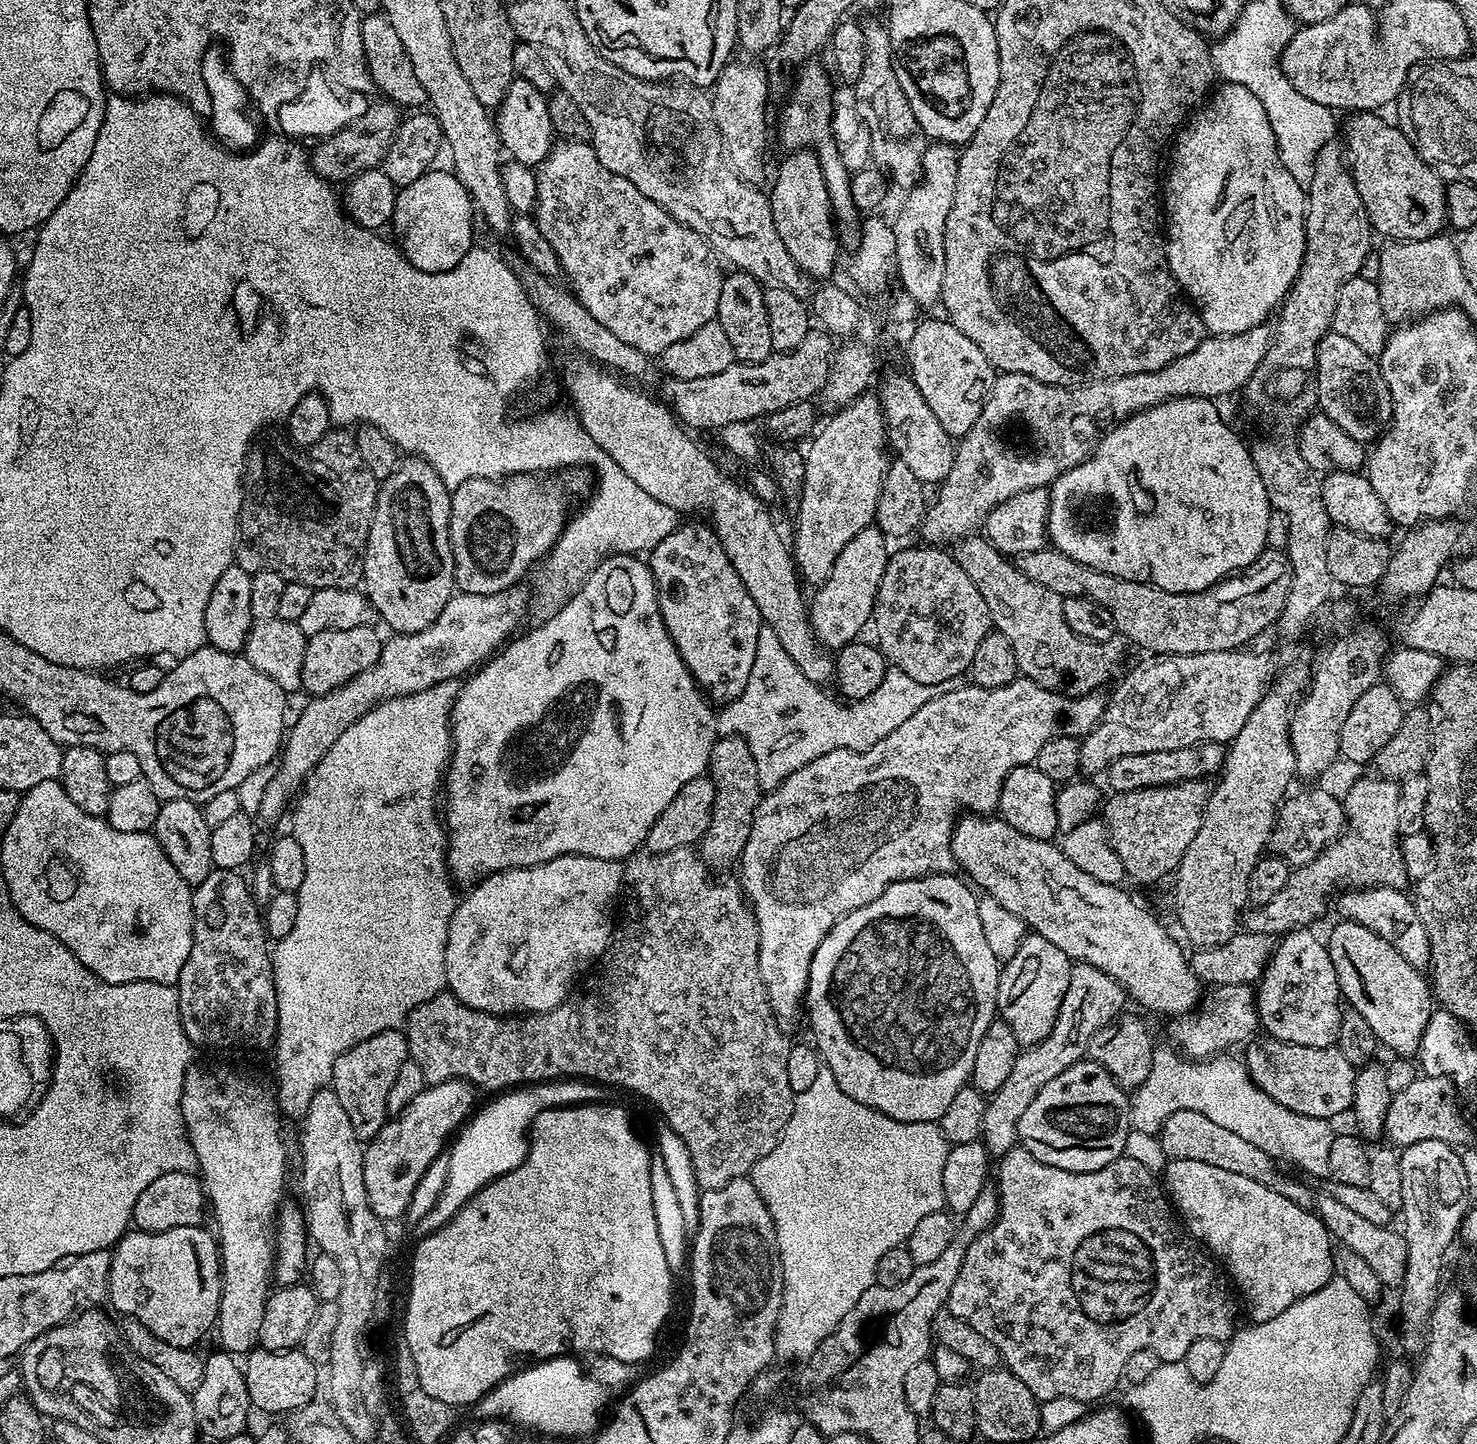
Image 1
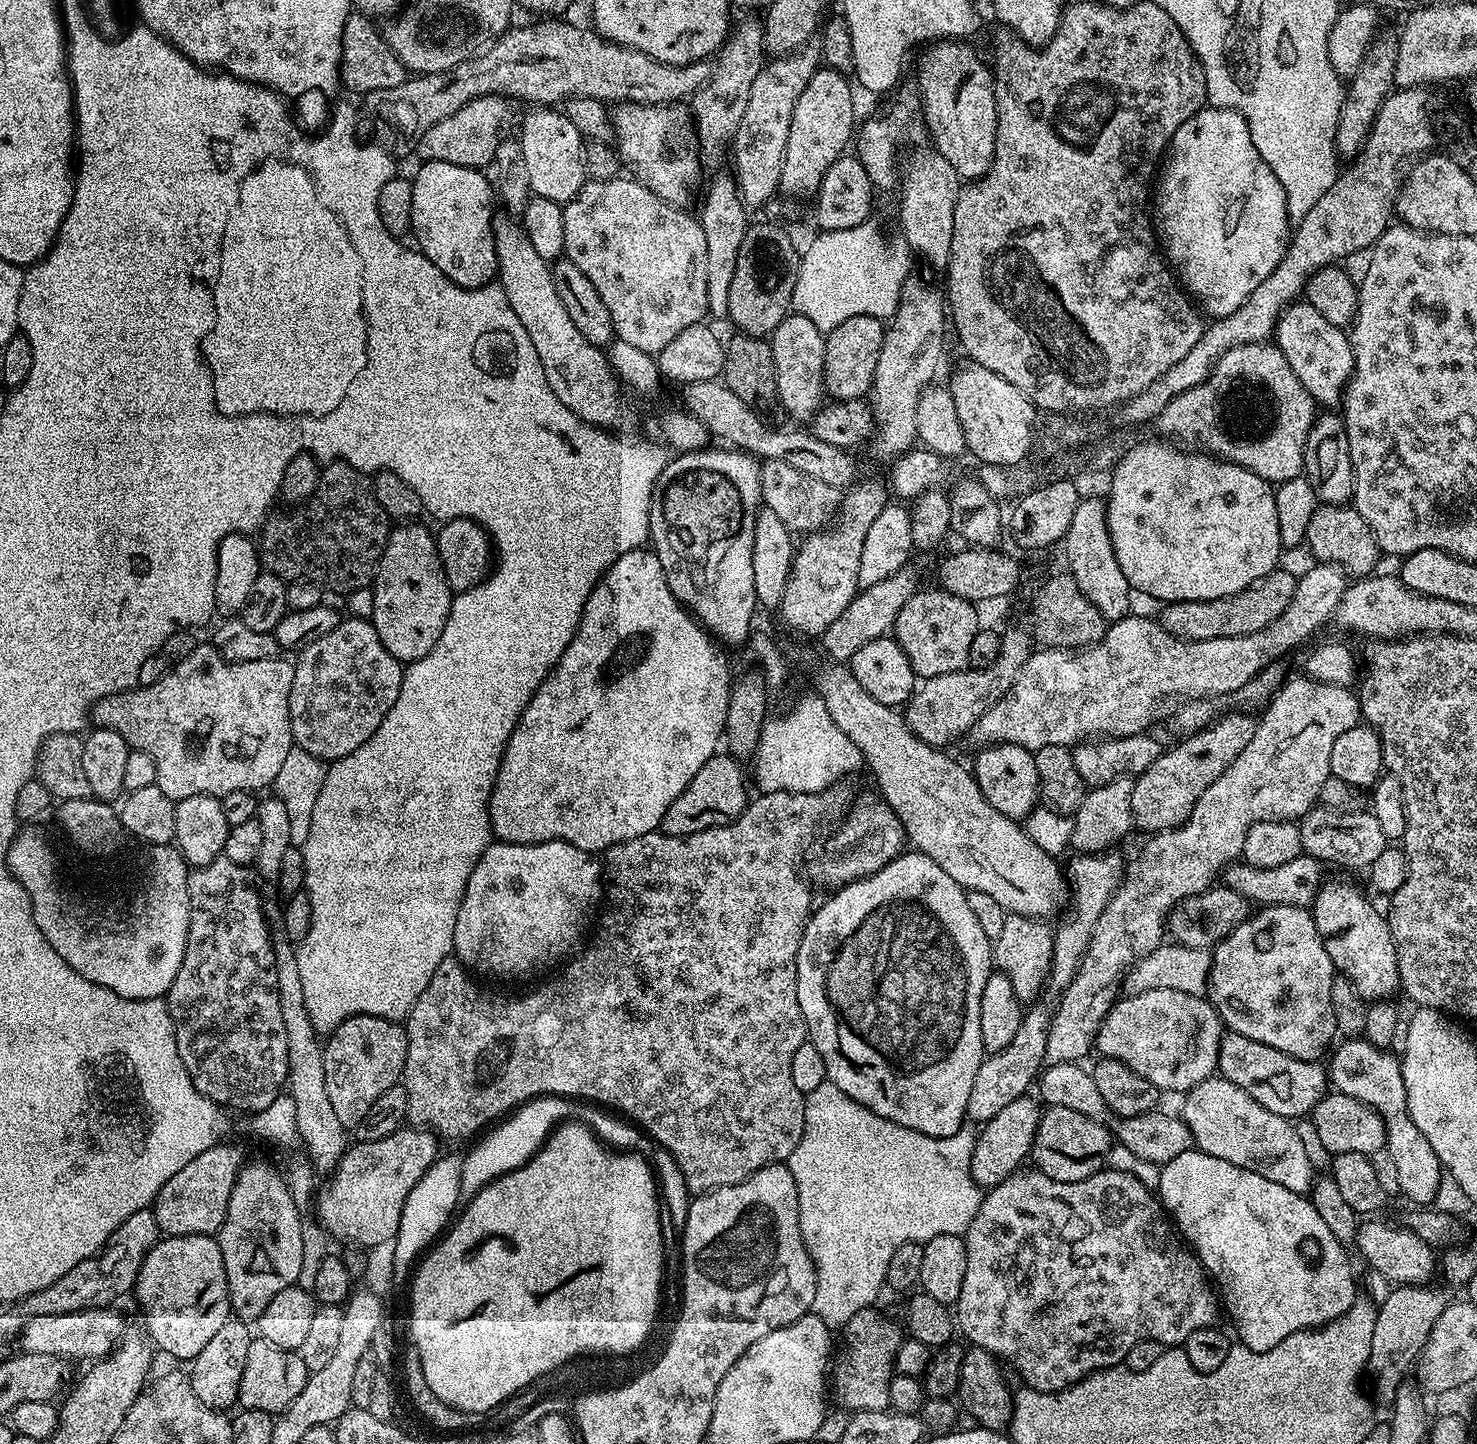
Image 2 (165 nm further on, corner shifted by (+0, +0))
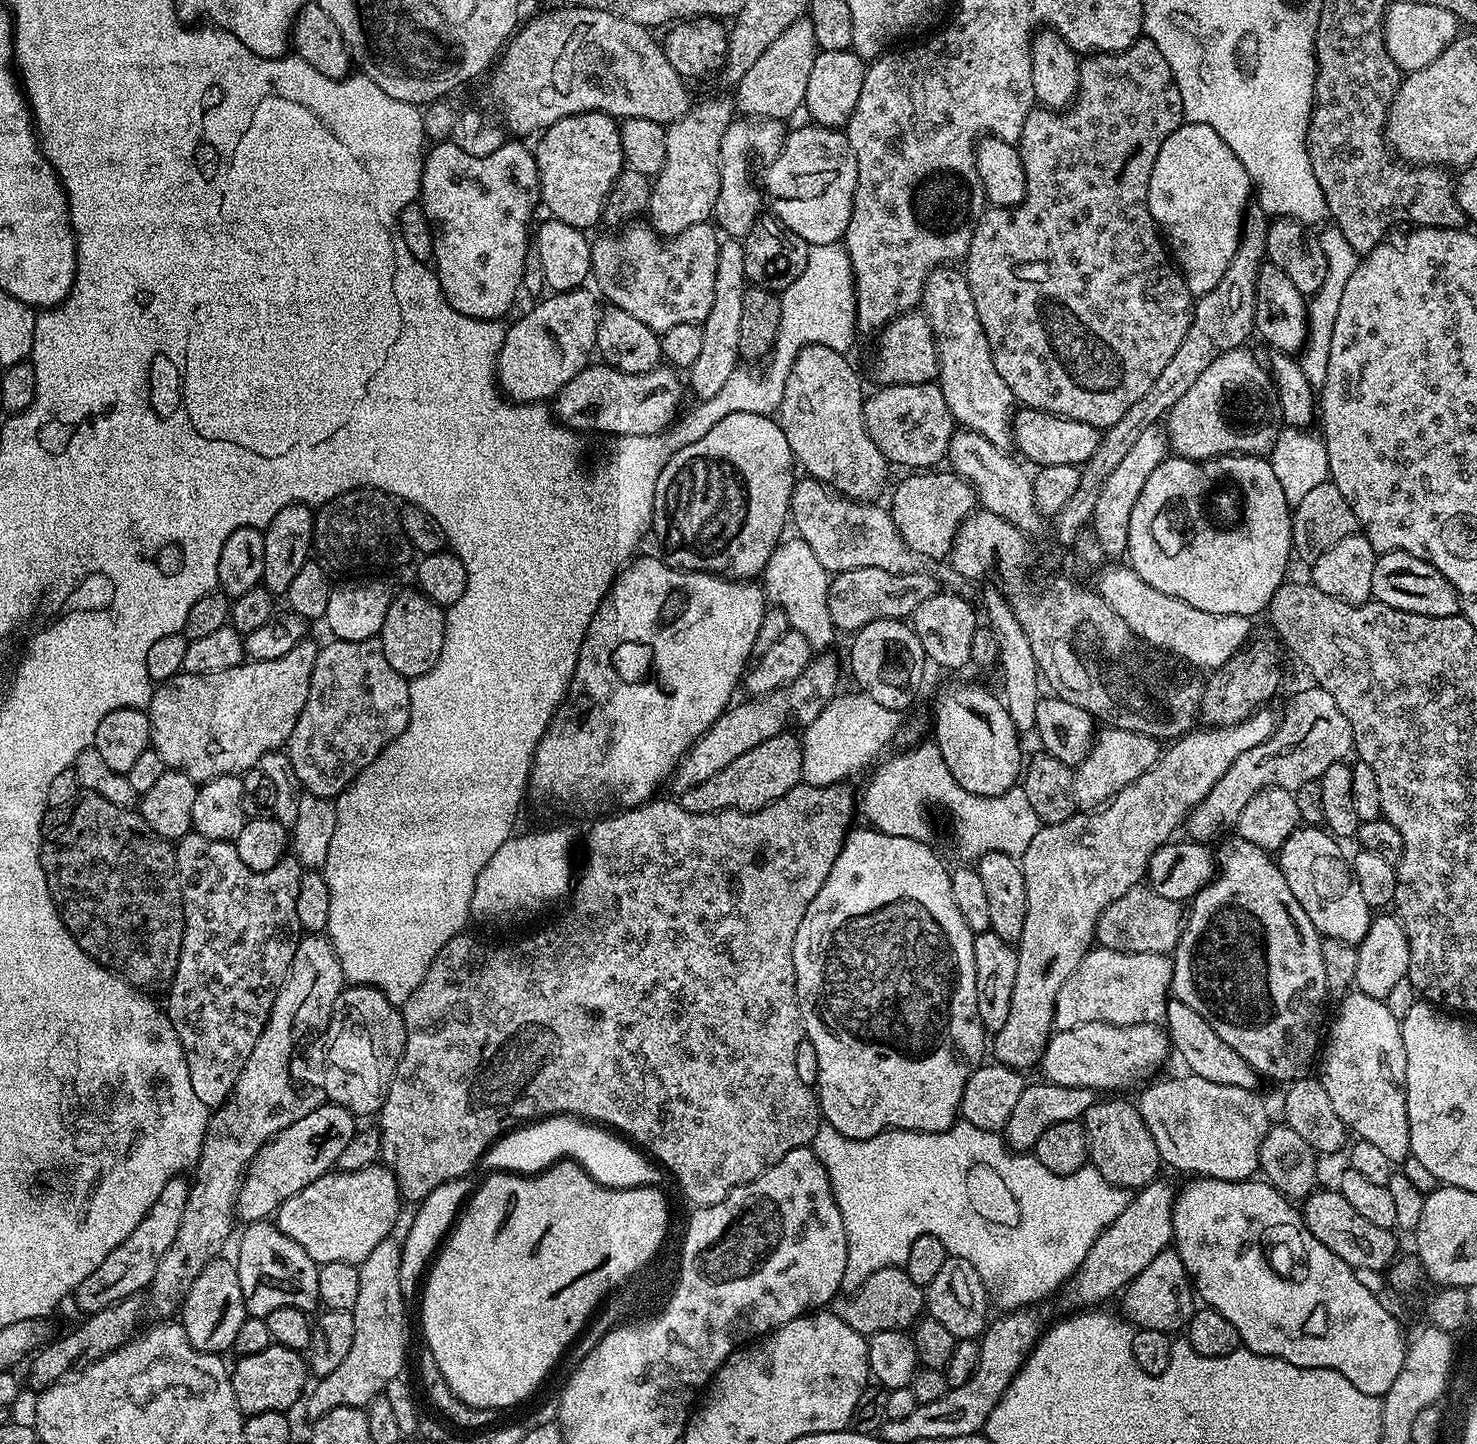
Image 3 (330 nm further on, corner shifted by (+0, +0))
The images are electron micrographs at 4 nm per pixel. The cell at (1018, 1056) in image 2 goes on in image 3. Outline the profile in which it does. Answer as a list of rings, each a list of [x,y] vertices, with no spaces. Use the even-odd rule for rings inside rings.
[[[1262,707],[1237,724],[1208,726],[1203,729],[1205,732],[1193,730],[1181,736],[1167,745],[1166,751],[1149,772],[1123,788],[1105,807],[1074,815],[1066,822],[1043,825],[1038,834],[1034,834],[1030,846],[1026,846],[1026,854],[1018,860],[1026,882],[1026,926],[1022,926],[1022,938],[1016,948],[1018,974],[1014,977],[1014,994],[1010,994],[1010,1014],[1006,1017],[1006,1026],[994,1034],[993,1040],[996,1041],[990,1044],[991,1055],[993,1052],[999,1063],[1019,1070],[1035,1069],[1039,1065],[1048,1038],[1054,1031],[1052,1011],[1056,1008],[1058,992],[1066,986],[1066,978],[1078,970],[1082,958],[1093,947],[1096,923],[1102,910],[1145,879],[1150,858],[1175,837],[1172,835],[1176,827],[1179,824],[1181,827],[1198,802],[1214,790],[1226,770],[1230,770],[1234,758],[1238,758],[1238,754],[1246,754],[1246,750],[1254,750],[1254,746],[1266,742],[1275,734],[1278,716],[1270,709]]]

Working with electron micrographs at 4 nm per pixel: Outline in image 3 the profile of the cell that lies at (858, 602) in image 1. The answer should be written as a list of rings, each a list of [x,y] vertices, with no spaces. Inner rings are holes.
[[[920,470],[908,474],[892,492],[892,521],[906,546],[929,561],[940,562],[952,551],[952,543],[960,523],[972,515],[978,497],[971,484],[951,470]]]

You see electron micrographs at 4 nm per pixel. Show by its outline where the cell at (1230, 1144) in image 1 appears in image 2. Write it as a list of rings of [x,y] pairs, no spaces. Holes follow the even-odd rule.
[[[1056,1063],[1047,1065],[1036,1082],[1039,1099],[1047,1106],[1075,1110],[1088,1118],[1103,1124],[1110,1124],[1110,1130],[1117,1143],[1120,1143],[1132,1154],[1142,1158],[1146,1164],[1163,1166],[1168,1164],[1178,1154],[1189,1151],[1193,1147],[1192,1135],[1181,1117],[1164,1114],[1161,1110],[1144,1112],[1142,1115],[1113,1117],[1112,1111],[1106,1105],[1106,1100],[1099,1093],[1094,1083],[1091,1071],[1081,1063]]]

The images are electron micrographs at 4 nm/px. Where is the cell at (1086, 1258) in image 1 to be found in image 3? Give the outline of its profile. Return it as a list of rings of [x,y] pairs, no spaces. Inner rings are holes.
[[[1165,1250],[1129,1282],[1123,1289],[1124,1312],[1123,1315],[1137,1329],[1153,1328],[1169,1334],[1176,1334],[1179,1330],[1187,1329],[1190,1318],[1198,1307],[1197,1297],[1194,1295],[1193,1285],[1182,1258],[1174,1250]]]

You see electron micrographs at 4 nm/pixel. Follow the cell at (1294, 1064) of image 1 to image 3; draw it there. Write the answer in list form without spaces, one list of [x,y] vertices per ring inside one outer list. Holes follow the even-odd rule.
[[[1172,998],[1168,1001],[1168,1008],[1164,1011],[1163,1023],[1166,1025],[1171,1047],[1180,1055],[1187,1071],[1198,1078],[1206,1078],[1206,1082],[1218,1082],[1222,1086],[1238,1086],[1239,1088],[1255,1089],[1258,1074],[1248,1063],[1246,1058],[1234,1054],[1218,1034],[1214,1034],[1214,1026],[1198,1014],[1198,1010],[1190,1010],[1186,1002]]]

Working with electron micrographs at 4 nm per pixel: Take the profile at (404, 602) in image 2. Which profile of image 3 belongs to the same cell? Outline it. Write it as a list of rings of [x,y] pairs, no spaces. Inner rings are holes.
[[[397,591],[390,602],[390,610],[386,610],[386,622],[382,622],[378,637],[386,662],[390,662],[390,666],[405,678],[425,676],[438,662],[438,654],[442,654],[445,615],[445,609],[421,591]]]

